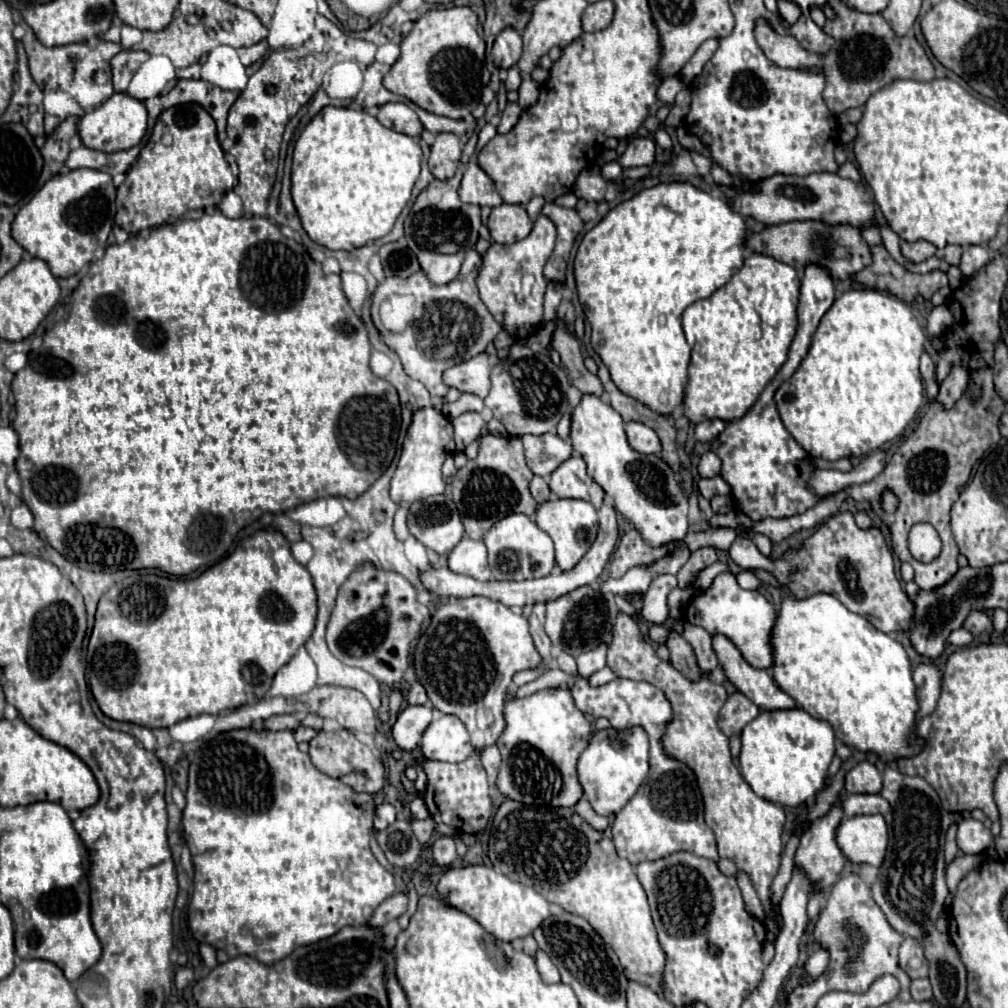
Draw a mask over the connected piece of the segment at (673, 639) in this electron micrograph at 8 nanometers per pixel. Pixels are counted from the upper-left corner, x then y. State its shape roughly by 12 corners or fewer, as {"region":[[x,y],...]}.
{"region":[[676,630],[666,646],[670,662],[688,680],[698,680],[700,670],[692,646]]}

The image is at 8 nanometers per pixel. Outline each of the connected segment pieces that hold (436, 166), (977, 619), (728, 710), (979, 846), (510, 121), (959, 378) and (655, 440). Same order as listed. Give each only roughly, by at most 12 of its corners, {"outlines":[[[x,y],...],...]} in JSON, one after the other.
{"outlines":[[[438,134],[428,158],[438,180],[452,178],[462,142],[456,134]],[[972,612],[964,628],[972,636],[994,630],[986,612]],[[732,692],[720,710],[726,736],[740,734],[758,716],[758,706]],[[974,818],[958,824],[956,842],[964,854],[980,854],[992,832]],[[508,102],[502,112],[502,122],[498,126],[500,134],[514,128],[520,118],[518,104]],[[954,364],[940,384],[938,402],[952,408],[966,390],[968,370]],[[626,422],[634,450],[658,454],[658,434],[642,422]]]}

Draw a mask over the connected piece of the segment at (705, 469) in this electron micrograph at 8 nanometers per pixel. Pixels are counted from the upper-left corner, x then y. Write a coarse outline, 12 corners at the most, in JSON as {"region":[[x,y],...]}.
{"region":[[706,452],[698,470],[702,476],[714,476],[720,470],[720,458]]}

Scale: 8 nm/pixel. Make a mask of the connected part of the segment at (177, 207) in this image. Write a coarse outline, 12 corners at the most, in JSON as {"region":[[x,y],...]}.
{"region":[[198,104],[160,114],[116,198],[128,234],[236,178]]}

